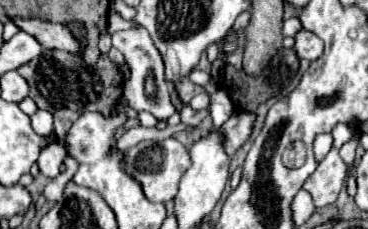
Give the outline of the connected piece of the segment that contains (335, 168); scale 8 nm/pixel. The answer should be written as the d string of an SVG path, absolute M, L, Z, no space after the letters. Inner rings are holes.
M331 148L331 152L319 162L317 170L305 180L303 188L313 196L313 204L317 208L333 204L339 196L339 190L345 182L347 166L339 156L337 148Z

